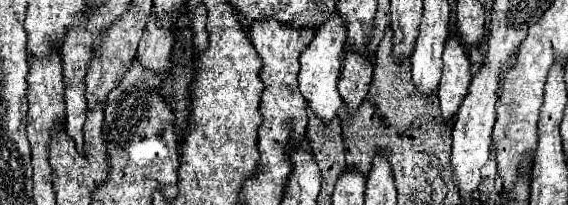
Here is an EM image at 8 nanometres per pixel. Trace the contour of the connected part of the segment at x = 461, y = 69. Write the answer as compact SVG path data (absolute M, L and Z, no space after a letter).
M458 34L446 40L442 62L444 66L442 66L442 80L438 86L438 98L440 98L442 116L450 120L458 112L472 80L468 52L462 46L462 40Z

